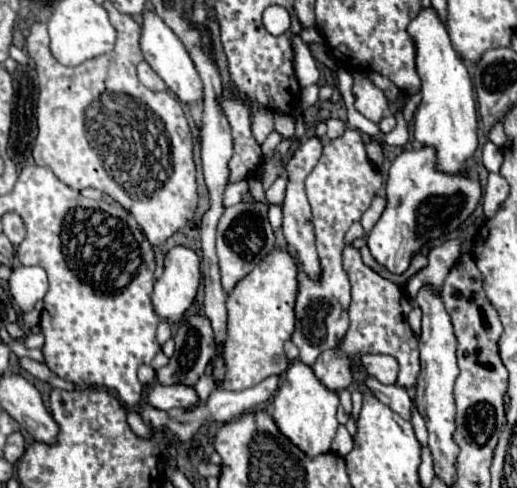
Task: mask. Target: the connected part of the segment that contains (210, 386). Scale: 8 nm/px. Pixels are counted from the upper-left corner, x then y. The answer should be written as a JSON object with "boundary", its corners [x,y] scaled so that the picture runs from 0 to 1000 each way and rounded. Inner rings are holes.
{"boundary":[[[402,748],[402,756],[398,756],[398,768],[383,781],[383,789],[379,789],[379,805],[383,805],[383,816],[391,826],[402,818],[402,809],[410,805],[418,797],[418,785],[410,781],[410,773],[406,773],[406,748]]]}

